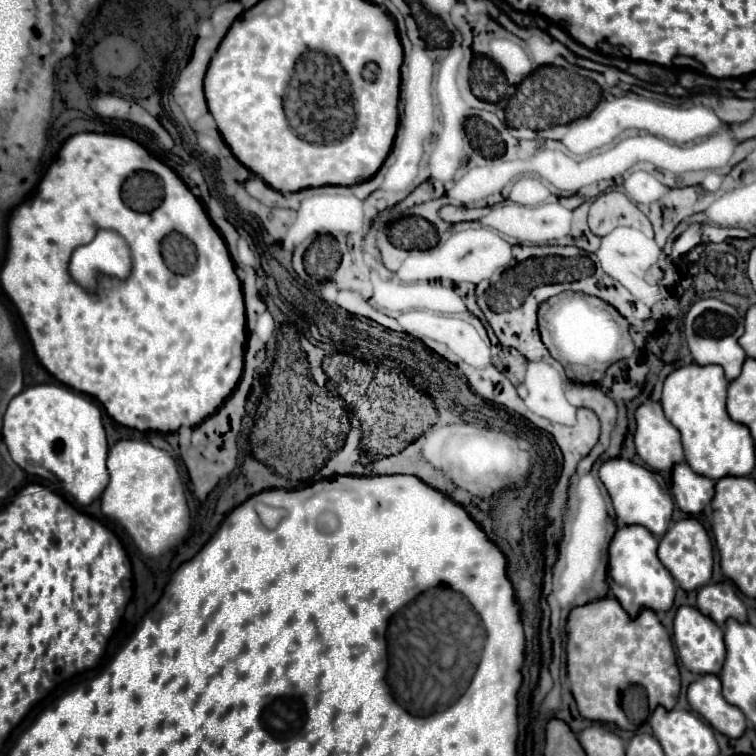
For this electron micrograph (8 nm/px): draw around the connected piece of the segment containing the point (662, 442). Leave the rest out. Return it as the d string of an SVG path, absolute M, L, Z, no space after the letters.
M647 401L647 403L639 405L637 411L635 411L635 421L637 421L635 447L637 447L637 453L641 455L641 459L651 469L655 469L655 471L669 471L673 467L673 463L681 463L683 461L683 447L681 447L679 431L663 415L661 403Z

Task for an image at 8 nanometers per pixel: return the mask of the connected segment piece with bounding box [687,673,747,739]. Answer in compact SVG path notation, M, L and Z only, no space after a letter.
M701 675L687 689L687 701L715 731L727 737L741 737L745 731L745 715L727 703L721 695L721 681L717 675Z

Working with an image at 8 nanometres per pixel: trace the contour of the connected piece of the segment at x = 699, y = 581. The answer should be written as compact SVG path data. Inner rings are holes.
M693 517L675 521L667 529L667 533L659 541L657 555L659 555L661 563L669 569L673 579L685 591L695 591L697 587L703 587L711 579L711 571L713 571L713 545L711 545L711 539L709 539L705 527L697 519L693 519Z

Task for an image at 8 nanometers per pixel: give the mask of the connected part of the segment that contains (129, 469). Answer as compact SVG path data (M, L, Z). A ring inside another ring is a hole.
M145 439L117 441L107 455L109 483L101 493L101 513L115 519L147 557L161 557L187 533L191 515L173 457Z

